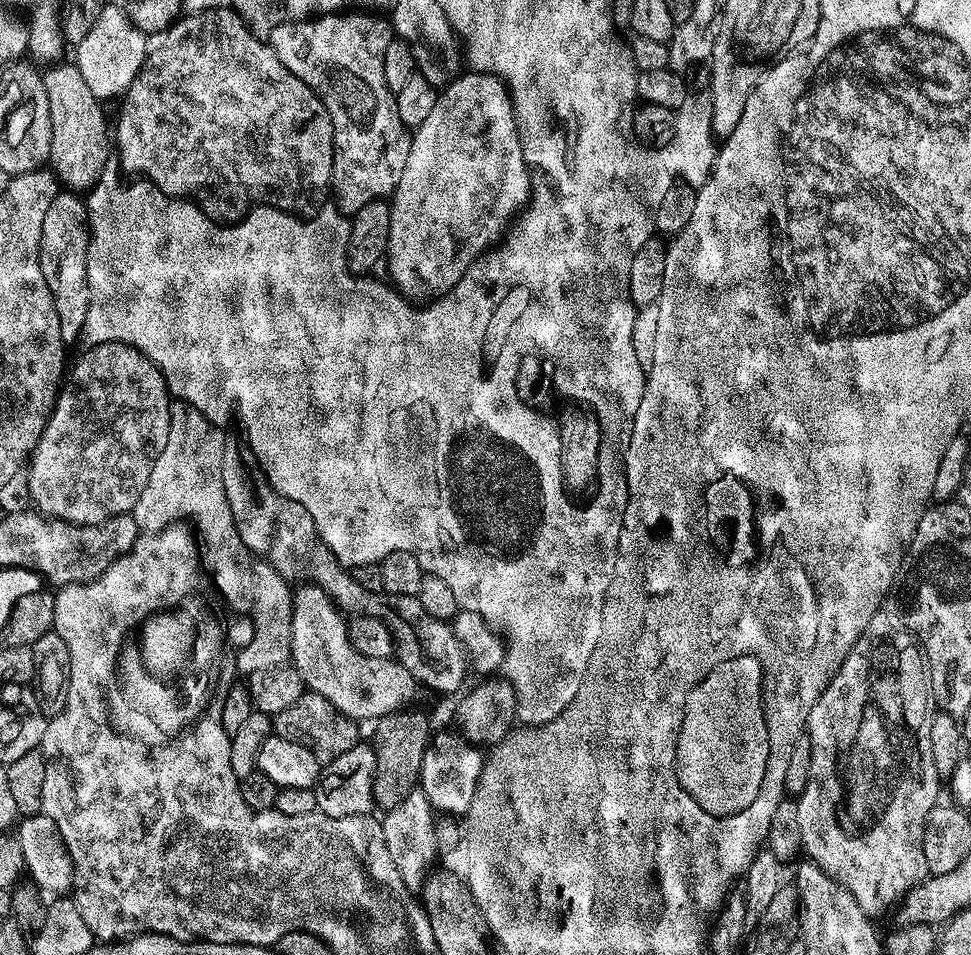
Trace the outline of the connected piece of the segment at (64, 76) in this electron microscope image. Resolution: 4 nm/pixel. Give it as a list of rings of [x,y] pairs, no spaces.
[[[70,62],[69,64],[64,63],[57,63],[55,66],[49,67],[52,68],[49,72],[45,71],[43,73],[44,89],[48,99],[48,109],[50,110],[50,130],[52,131],[48,155],[51,171],[55,172],[57,181],[65,189],[80,194],[91,189],[92,185],[99,180],[101,172],[106,167],[104,159],[107,158],[108,152],[110,156],[110,148],[109,145],[108,148],[104,145],[104,112],[100,109],[103,107],[98,103],[89,87],[86,86],[79,67]]]

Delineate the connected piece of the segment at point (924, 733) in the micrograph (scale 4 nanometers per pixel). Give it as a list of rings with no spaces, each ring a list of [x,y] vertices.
[[[899,630],[887,636],[884,632],[872,632],[861,634],[857,640],[853,640],[852,649],[844,655],[844,660],[833,672],[831,680],[820,689],[820,697],[812,704],[806,714],[806,736],[808,732],[808,745],[806,751],[810,756],[809,776],[805,790],[795,801],[796,812],[794,819],[800,831],[800,847],[805,853],[809,852],[811,859],[819,864],[828,875],[832,876],[858,902],[863,912],[875,914],[884,912],[888,907],[899,905],[910,889],[915,888],[921,879],[920,871],[925,871],[923,851],[917,850],[918,840],[912,837],[912,807],[924,788],[924,775],[929,774],[930,745],[929,745],[929,721],[930,692],[926,687],[926,661],[922,655],[922,649],[909,632]]]

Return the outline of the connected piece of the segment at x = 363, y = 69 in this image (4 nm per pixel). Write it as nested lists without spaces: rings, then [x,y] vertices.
[[[348,10],[343,14],[329,14],[280,24],[270,33],[270,47],[282,62],[284,69],[290,75],[296,77],[312,93],[315,99],[320,100],[322,106],[328,112],[328,117],[332,123],[332,183],[330,185],[330,196],[333,201],[336,199],[334,201],[334,207],[341,214],[354,214],[358,210],[362,210],[362,206],[366,206],[370,202],[391,197],[398,186],[398,178],[402,178],[402,170],[406,166],[406,158],[412,145],[412,137],[406,134],[406,129],[400,119],[400,115],[396,112],[393,93],[390,91],[388,85],[384,83],[384,55],[390,46],[390,40],[388,40],[388,32],[390,36],[390,24],[387,19],[379,20],[376,16],[379,15],[365,14],[360,10]]]

